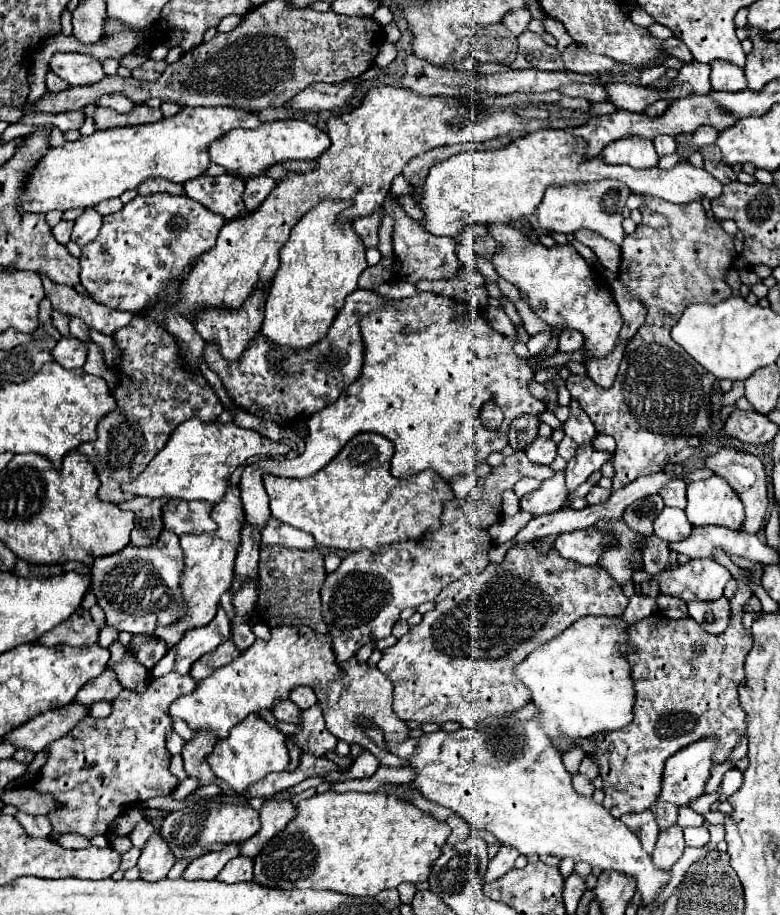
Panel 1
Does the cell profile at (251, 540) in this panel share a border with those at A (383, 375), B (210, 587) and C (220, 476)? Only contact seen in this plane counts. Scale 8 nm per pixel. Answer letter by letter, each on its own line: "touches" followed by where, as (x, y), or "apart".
A: touches (252, 524)
B: touches (238, 546)
C: apart

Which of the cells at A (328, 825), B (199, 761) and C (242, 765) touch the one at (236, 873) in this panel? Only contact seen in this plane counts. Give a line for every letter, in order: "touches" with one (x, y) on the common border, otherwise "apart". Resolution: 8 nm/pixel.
A: touches (252, 870)
B: apart
C: apart

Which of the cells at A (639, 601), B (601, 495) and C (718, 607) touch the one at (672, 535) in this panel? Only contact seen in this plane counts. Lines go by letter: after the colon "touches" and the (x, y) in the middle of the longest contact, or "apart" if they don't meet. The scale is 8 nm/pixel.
A: apart
B: apart
C: apart

